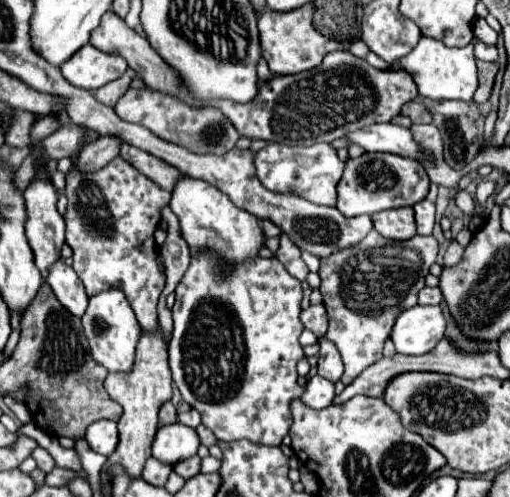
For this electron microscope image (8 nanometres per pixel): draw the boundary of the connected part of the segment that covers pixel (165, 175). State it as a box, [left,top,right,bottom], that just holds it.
[120,144,184,192]

